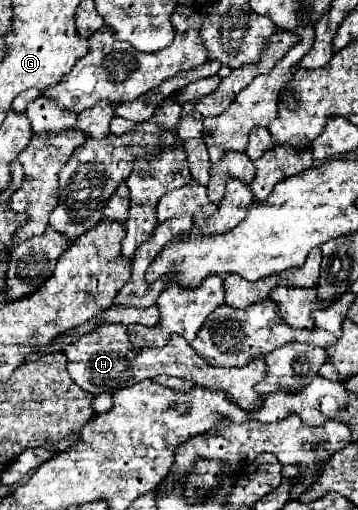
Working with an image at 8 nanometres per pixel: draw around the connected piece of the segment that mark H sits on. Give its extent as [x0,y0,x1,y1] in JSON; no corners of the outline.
[64,324,266,410]

